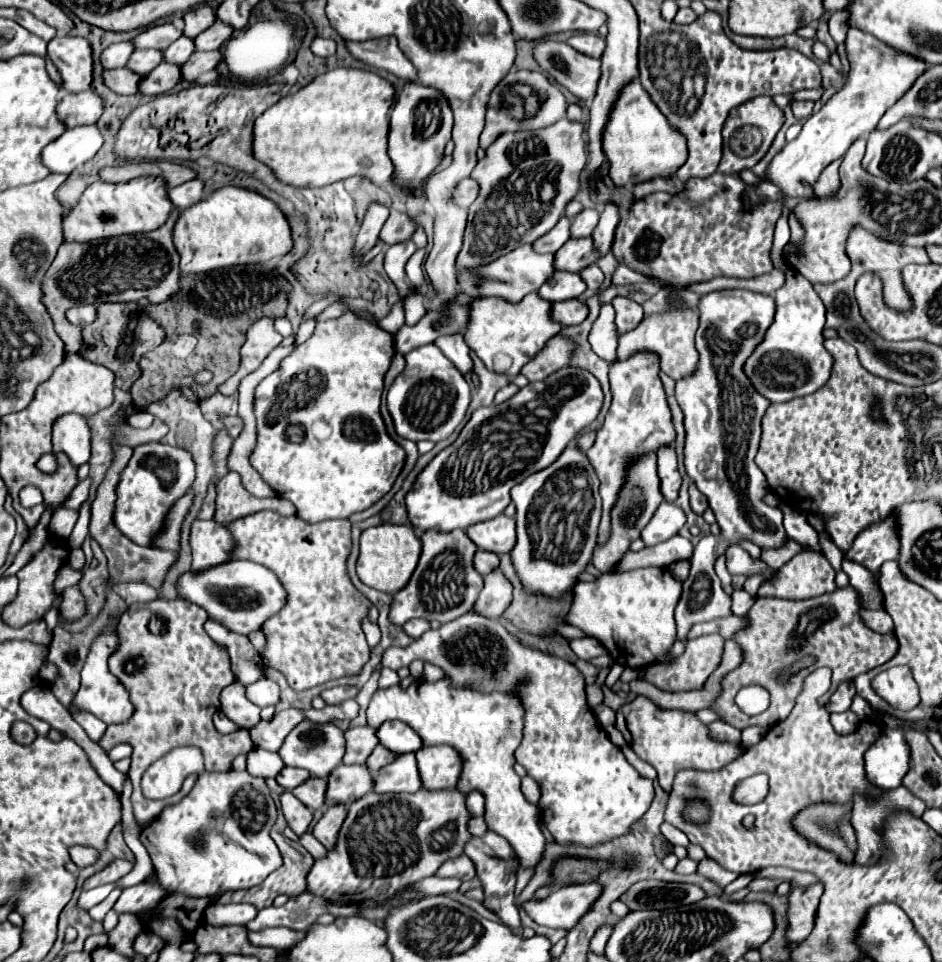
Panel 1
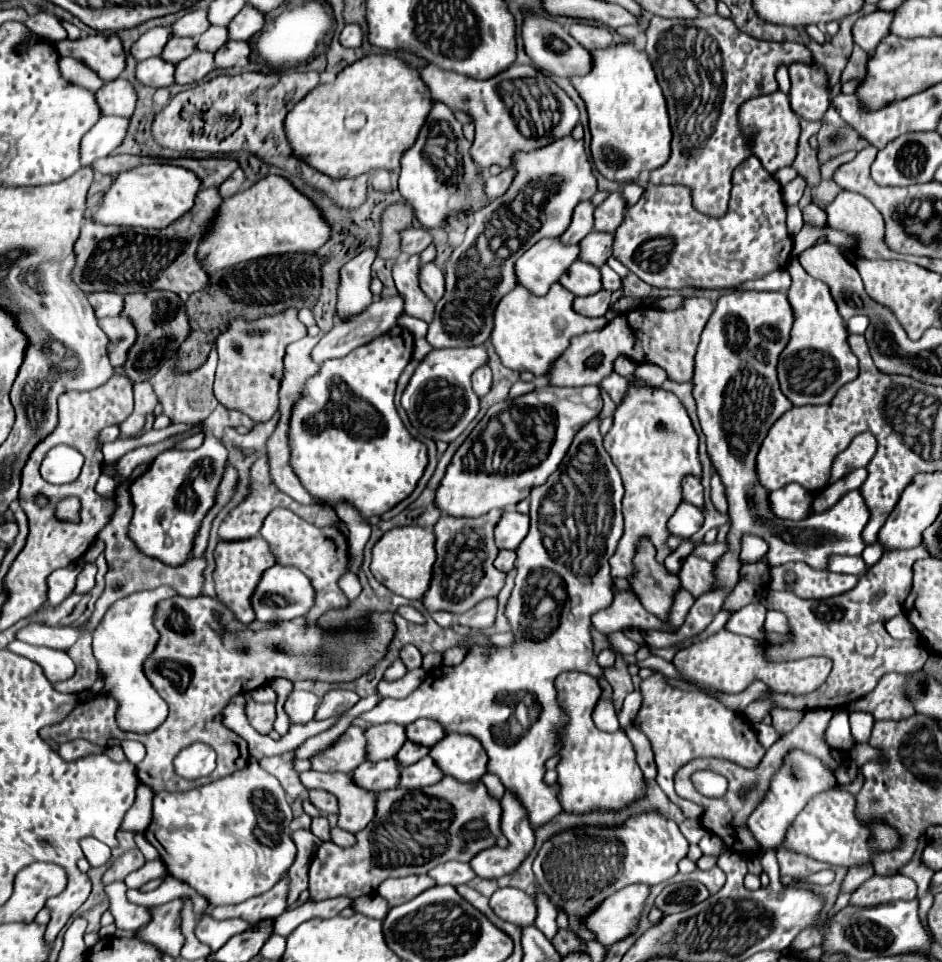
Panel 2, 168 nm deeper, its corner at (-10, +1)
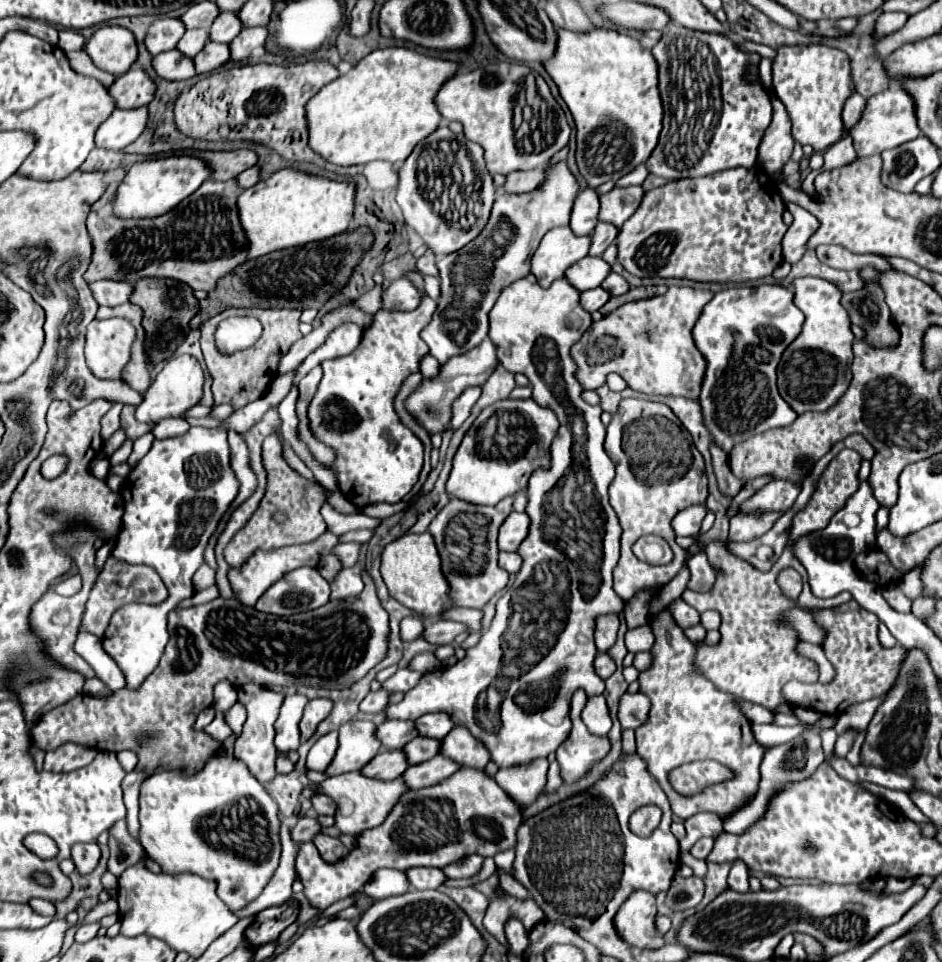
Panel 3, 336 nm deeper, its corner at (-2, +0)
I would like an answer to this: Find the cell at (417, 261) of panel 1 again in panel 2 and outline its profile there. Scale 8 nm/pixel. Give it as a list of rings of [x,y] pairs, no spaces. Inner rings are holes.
[[[424,264],[420,270],[420,288],[432,302],[444,296],[444,272],[436,264]]]

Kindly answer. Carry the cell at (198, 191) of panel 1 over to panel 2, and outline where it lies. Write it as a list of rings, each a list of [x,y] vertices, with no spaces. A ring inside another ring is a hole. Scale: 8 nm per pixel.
[[[236,170],[222,186],[220,186],[220,194],[222,194],[222,198],[230,198],[230,196],[234,196],[236,192],[240,192],[242,190],[242,186],[246,184],[246,174],[244,174],[244,170]]]

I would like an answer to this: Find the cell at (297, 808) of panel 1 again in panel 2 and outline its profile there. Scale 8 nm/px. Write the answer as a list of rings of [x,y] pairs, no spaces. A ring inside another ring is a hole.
[[[324,816],[314,818],[310,830],[312,830],[312,832],[314,832],[322,842],[330,842],[330,826],[328,826],[328,820],[326,820]]]

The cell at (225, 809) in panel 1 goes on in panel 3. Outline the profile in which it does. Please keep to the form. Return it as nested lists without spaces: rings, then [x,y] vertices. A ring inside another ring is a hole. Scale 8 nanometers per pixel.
[[[218,755],[194,779],[186,779],[178,771],[164,771],[142,783],[140,841],[164,873],[194,873],[216,881],[218,897],[230,911],[236,911],[262,893],[278,867],[278,805],[262,783],[246,771],[246,763],[232,755]]]

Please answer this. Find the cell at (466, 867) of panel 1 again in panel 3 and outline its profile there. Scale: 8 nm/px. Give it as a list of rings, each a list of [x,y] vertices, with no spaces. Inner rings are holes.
[[[414,867],[406,875],[414,889],[438,889],[448,881],[444,871],[434,867]]]

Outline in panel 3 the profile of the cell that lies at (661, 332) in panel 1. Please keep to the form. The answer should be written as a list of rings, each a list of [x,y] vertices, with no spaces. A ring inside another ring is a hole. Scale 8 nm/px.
[[[734,167],[718,175],[698,179],[678,179],[644,193],[636,213],[622,225],[616,247],[618,263],[634,277],[690,279],[714,283],[744,283],[772,275],[782,263],[782,237],[786,225],[782,221],[786,205],[778,193],[776,181],[760,167]]]

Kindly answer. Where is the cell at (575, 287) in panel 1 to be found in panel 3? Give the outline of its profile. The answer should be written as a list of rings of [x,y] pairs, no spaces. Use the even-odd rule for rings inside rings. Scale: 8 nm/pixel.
[[[584,257],[566,269],[566,279],[578,291],[588,291],[598,287],[610,271],[610,265],[606,265],[600,257]]]

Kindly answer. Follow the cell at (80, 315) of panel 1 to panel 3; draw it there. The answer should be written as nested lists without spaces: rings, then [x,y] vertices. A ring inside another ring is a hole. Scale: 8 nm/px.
[[[96,281],[90,283],[90,291],[98,305],[116,307],[128,301],[132,285],[130,283],[114,283],[114,281]]]

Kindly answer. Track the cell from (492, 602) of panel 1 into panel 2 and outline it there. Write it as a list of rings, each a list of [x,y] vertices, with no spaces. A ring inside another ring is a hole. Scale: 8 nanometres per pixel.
[[[488,598],[482,600],[478,606],[474,606],[472,610],[468,610],[466,614],[460,614],[456,618],[456,624],[460,626],[468,626],[472,630],[482,630],[494,624],[494,616],[496,614],[496,598]]]

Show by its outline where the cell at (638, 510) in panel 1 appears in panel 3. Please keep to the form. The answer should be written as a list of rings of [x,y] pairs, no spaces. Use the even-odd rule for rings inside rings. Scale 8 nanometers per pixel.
[[[664,607],[662,611],[658,611],[656,615],[650,615],[650,629],[656,637],[650,653],[652,653],[652,663],[646,671],[640,673],[638,683],[640,683],[640,691],[650,699],[652,707],[648,713],[648,719],[636,729],[636,747],[638,747],[638,755],[646,761],[648,765],[648,773],[660,783],[662,791],[668,795],[670,805],[672,805],[672,813],[680,819],[688,819],[696,813],[716,813],[720,817],[730,815],[736,807],[742,807],[742,803],[746,803],[746,799],[754,797],[758,791],[758,781],[760,781],[760,761],[762,761],[762,751],[764,747],[754,739],[750,721],[738,711],[738,707],[734,705],[732,695],[726,695],[722,691],[718,691],[708,679],[704,679],[700,673],[696,673],[694,667],[694,645],[684,637],[682,629],[676,625],[672,613],[668,611],[668,607]],[[696,759],[714,759],[726,767],[730,767],[732,771],[736,771],[736,779],[726,781],[726,783],[718,783],[714,787],[708,789],[708,795],[694,795],[694,797],[682,797],[676,795],[668,783],[668,773],[670,769],[682,765],[682,763],[690,763]]]

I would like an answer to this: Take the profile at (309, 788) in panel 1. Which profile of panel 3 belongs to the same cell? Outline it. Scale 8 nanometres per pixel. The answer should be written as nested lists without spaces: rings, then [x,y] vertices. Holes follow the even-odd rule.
[[[314,795],[312,797],[312,807],[318,815],[334,815],[334,811],[336,811],[336,805],[326,795]]]

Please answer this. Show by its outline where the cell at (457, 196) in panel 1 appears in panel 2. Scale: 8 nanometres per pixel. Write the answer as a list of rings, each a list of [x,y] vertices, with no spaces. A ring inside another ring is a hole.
[[[502,170],[498,176],[488,176],[486,178],[486,194],[488,194],[488,200],[492,198],[498,198],[502,196],[508,188],[510,188],[510,182],[514,180],[514,170]]]

